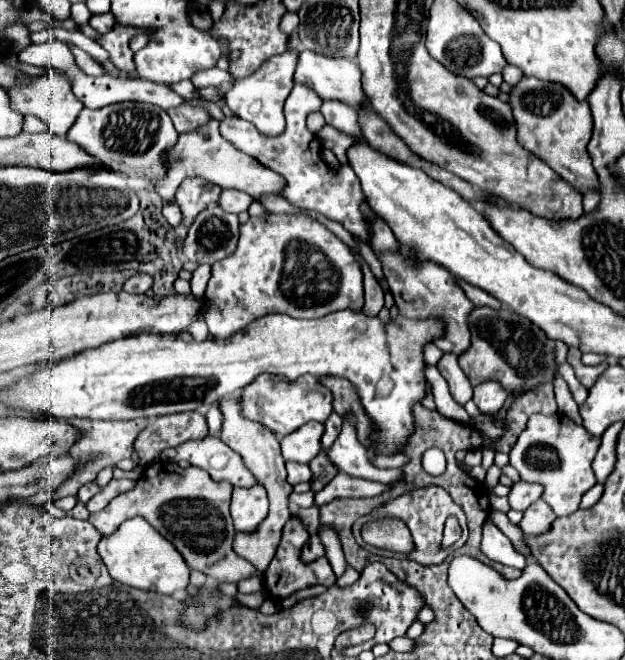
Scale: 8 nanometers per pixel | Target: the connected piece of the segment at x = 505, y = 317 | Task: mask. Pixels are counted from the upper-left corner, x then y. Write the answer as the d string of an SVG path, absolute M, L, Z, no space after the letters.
M474 307L468 315L472 333L470 347L458 357L458 363L472 385L484 381L498 381L506 391L534 389L556 375L556 361L552 349L546 347L546 335L536 329L528 319L508 311L494 311L490 307Z

